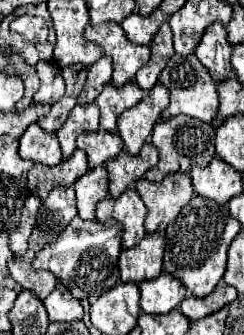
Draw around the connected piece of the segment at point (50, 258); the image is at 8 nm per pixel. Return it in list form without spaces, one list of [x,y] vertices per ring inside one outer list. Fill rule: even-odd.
[[[75,217],[57,241],[49,243],[39,251],[39,255],[33,261],[33,267],[53,271],[57,279],[65,283],[65,287],[69,287],[73,295],[77,295],[77,299],[93,303],[101,293],[109,291],[119,281],[117,257],[121,253],[121,237],[123,225],[115,219],[99,223],[97,219],[85,221],[81,217]]]

